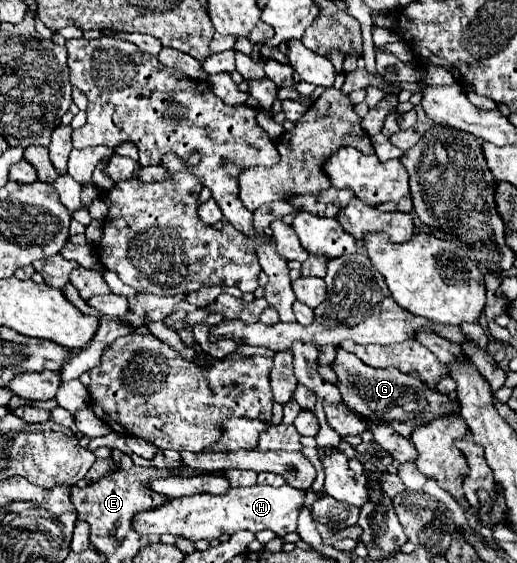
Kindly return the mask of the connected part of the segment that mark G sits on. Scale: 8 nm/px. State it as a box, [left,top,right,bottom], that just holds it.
[331,349,459,437]

